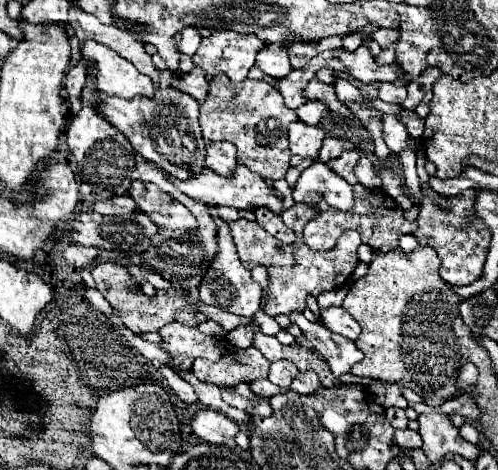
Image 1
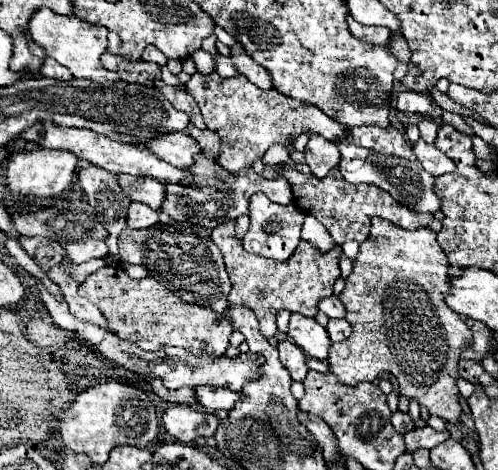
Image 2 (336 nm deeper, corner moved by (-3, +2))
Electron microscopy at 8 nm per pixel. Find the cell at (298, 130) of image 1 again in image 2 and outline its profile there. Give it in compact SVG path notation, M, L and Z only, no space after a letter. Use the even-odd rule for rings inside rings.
M312 135L310 137L310 141L306 143L304 157L306 157L306 165L310 167L312 175L320 177L320 179L326 177L340 163L338 147L332 141L324 139L322 135Z

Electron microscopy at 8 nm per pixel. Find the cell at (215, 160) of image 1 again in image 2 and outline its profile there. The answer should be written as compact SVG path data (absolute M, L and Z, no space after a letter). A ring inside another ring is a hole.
M166 133L150 139L148 143L144 143L144 147L178 169L188 169L190 165L194 165L194 155L200 153L198 143L186 133Z

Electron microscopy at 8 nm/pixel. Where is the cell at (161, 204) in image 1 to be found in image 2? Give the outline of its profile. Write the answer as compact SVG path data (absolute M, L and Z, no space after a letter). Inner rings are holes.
M120 175L120 185L122 185L122 191L132 199L132 201L138 201L138 203L144 203L144 205L150 205L152 209L160 209L162 201L164 201L164 185L154 181L154 179L138 179L136 181L136 189L130 187L130 181L124 179L124 175Z

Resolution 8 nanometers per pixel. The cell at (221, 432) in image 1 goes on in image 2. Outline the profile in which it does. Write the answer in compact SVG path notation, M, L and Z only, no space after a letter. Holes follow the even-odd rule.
M186 405L168 407L162 415L162 425L174 439L182 443L192 443L196 437L212 437L218 427L218 417L210 413L196 411Z

